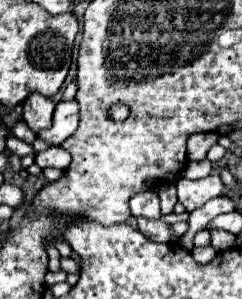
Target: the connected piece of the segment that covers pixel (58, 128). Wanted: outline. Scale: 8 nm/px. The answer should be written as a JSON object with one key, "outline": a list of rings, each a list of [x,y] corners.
{"outline":[[[76,98],[72,100],[62,100],[56,104],[56,112],[54,112],[54,124],[52,128],[48,128],[46,132],[40,132],[38,136],[54,146],[60,146],[66,138],[70,138],[76,128],[78,128],[78,120],[80,120],[80,114],[78,114],[78,102]]]}

